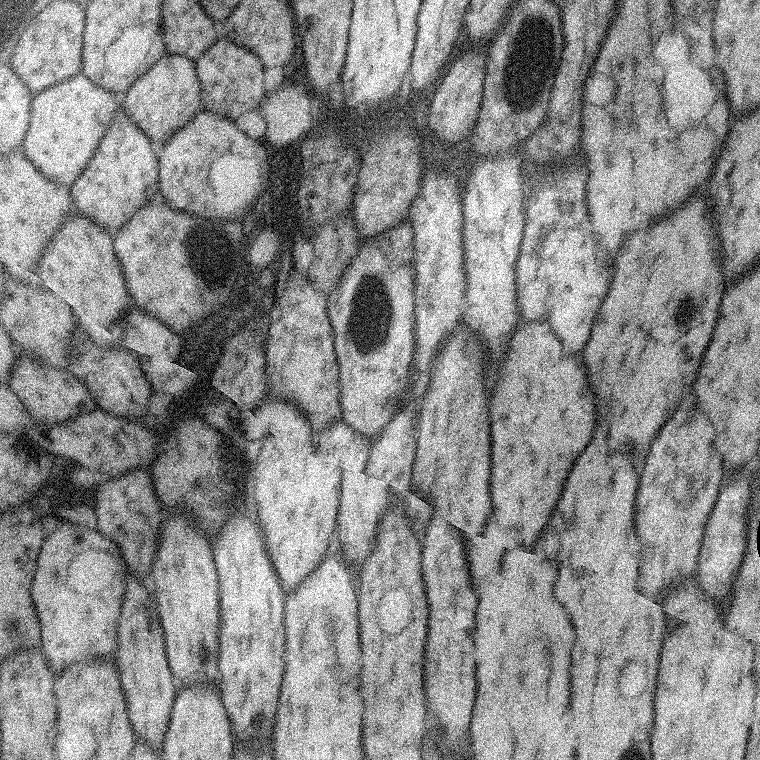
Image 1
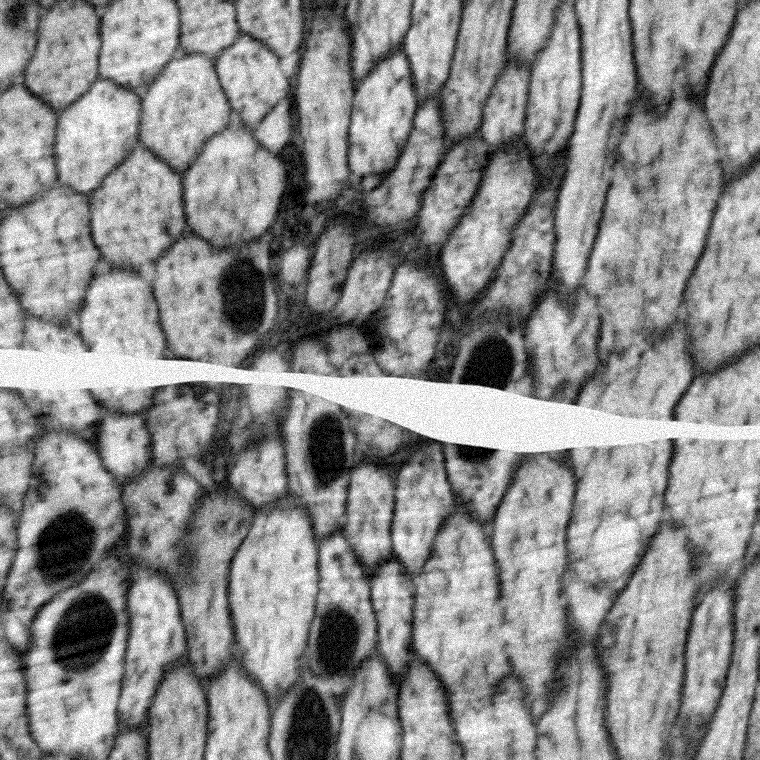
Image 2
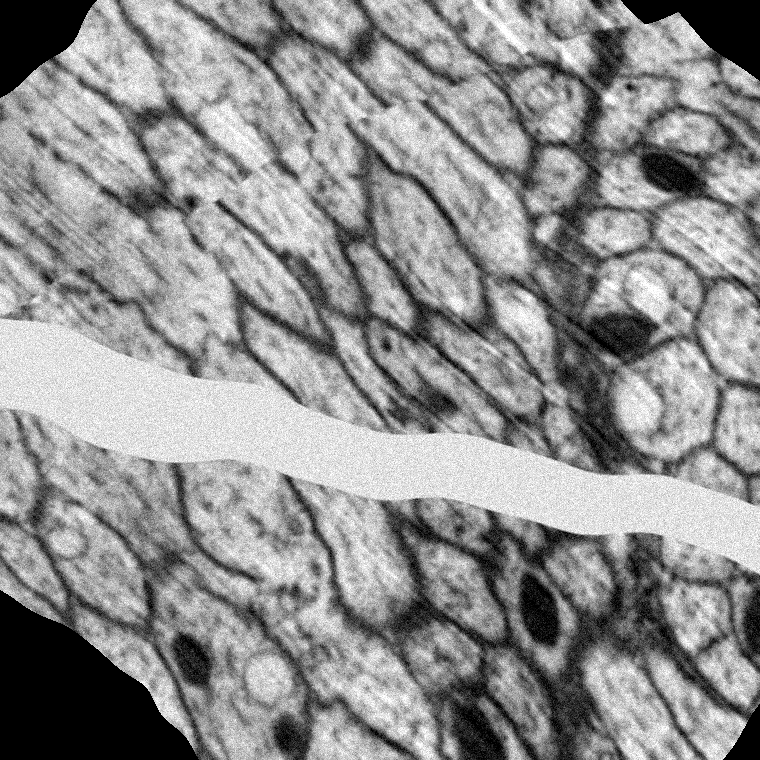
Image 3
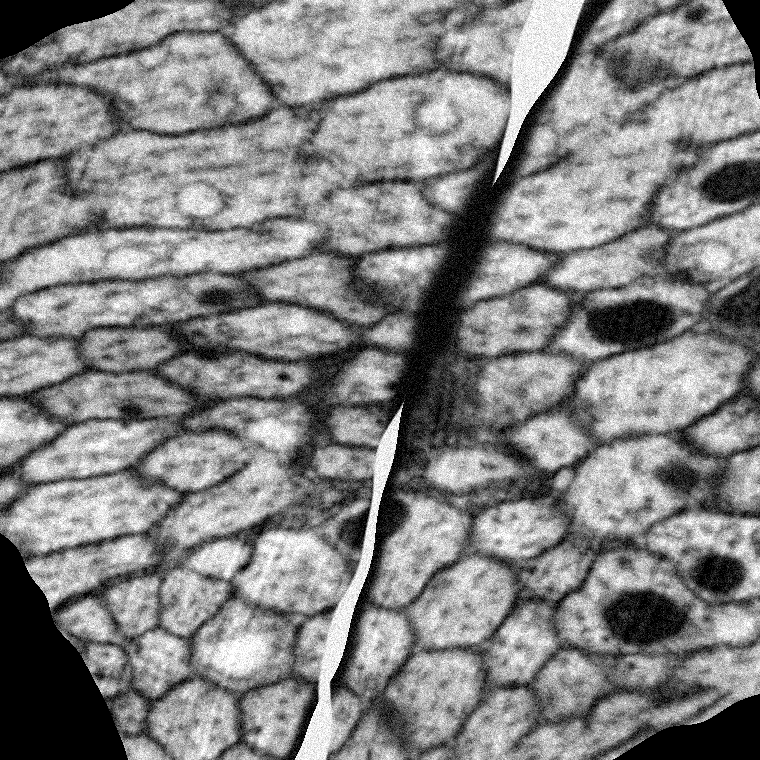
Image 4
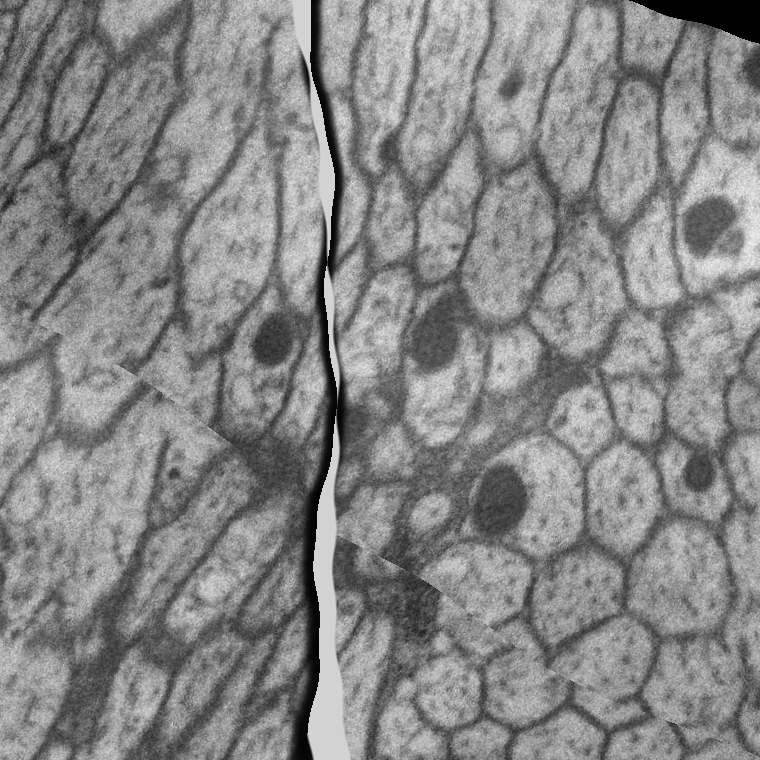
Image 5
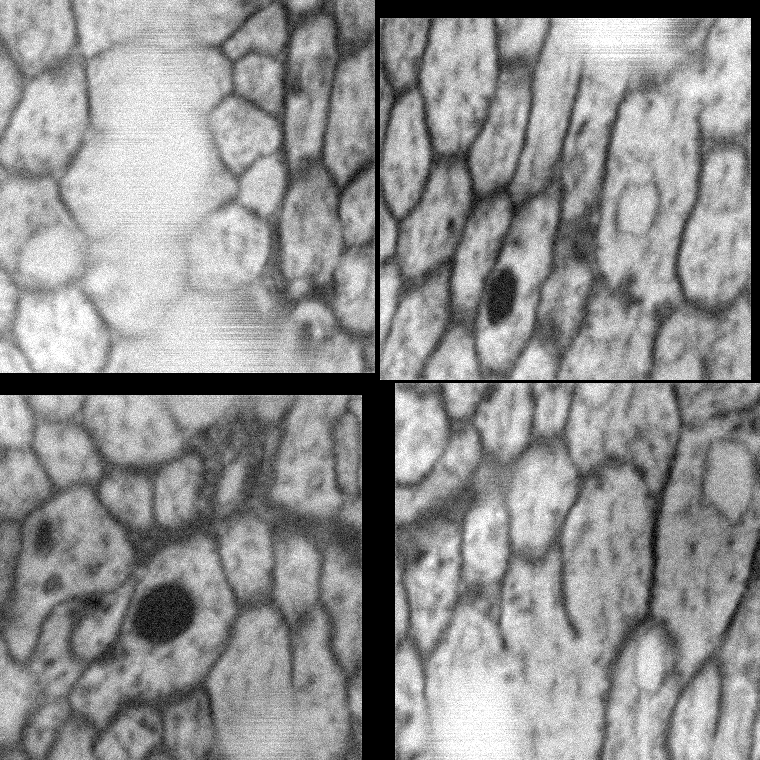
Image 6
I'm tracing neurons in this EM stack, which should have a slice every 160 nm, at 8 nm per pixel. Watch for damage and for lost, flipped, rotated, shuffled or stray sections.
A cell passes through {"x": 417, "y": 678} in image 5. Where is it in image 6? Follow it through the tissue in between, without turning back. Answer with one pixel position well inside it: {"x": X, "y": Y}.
{"x": 243, "y": 132}

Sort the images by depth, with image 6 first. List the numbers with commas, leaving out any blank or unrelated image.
6, 4, 2, 5, 1, 3

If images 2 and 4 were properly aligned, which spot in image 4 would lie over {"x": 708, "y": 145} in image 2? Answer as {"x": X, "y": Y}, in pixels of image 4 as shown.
{"x": 43, "y": 158}

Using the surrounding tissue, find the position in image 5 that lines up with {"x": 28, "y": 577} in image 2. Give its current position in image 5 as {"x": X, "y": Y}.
{"x": 759, "y": 290}

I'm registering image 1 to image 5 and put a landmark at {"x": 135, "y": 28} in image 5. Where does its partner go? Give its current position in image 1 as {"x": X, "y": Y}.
{"x": 693, "y": 672}

